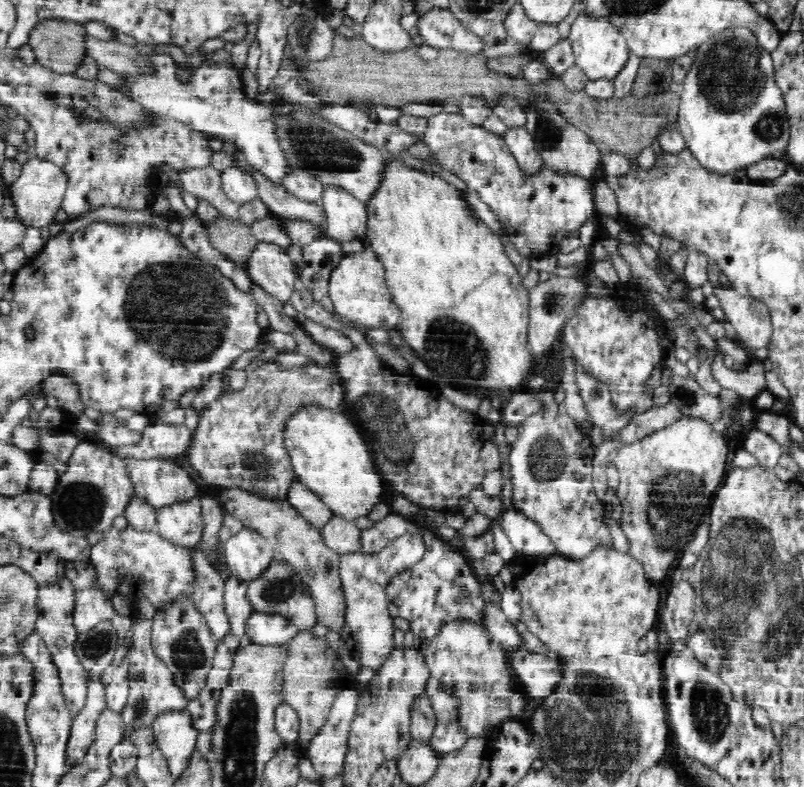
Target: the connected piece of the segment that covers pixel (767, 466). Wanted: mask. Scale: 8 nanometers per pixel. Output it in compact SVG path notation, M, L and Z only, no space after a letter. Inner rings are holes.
M757 429L749 431L747 436L741 447L752 455L758 467L768 471L774 470L781 456L780 445L768 434Z

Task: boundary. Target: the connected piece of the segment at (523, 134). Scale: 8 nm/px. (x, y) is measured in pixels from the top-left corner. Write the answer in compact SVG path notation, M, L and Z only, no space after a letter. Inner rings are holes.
M508 128L503 137L509 151L524 174L536 176L543 173L542 169L545 162L536 150L532 135L526 129Z

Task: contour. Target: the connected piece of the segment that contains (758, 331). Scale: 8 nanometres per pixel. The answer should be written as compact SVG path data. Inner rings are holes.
M718 285L714 294L721 302L736 332L737 340L750 350L769 348L773 337L773 322L763 300L742 296L730 286Z

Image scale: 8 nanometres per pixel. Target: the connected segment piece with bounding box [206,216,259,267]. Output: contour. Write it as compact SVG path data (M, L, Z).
M222 216L219 222L218 227L206 227L209 230L209 241L230 261L248 267L259 243L252 235L250 226L237 226Z

